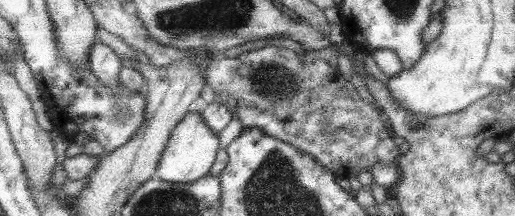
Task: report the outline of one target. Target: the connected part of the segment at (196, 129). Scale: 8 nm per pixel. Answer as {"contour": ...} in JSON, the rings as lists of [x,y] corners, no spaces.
{"contour":[[[190,112],[177,128],[162,153],[161,162],[155,172],[155,178],[167,180],[176,184],[192,184],[208,175],[214,166],[214,160],[221,148],[219,134],[216,134],[202,118],[202,114]]]}

